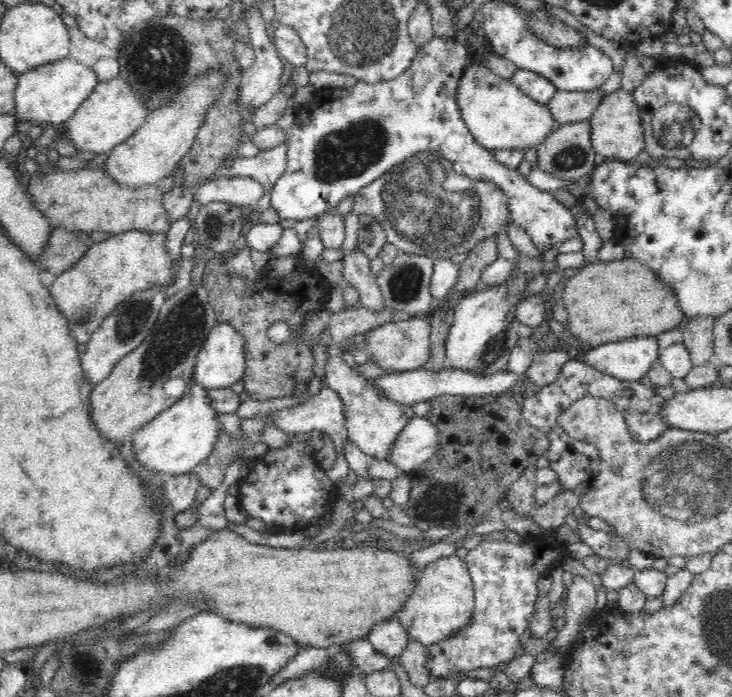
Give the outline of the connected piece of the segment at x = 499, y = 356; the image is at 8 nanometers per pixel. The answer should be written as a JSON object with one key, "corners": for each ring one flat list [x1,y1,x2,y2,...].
{"corners":[[520,256,518,270,515,270,514,278,506,280,500,288,480,287,475,294,460,298,454,305,454,320,448,328,448,336,444,338,445,364,450,369,470,371,474,375,487,377,494,373,504,371,512,348,518,340,518,331,508,334,512,328,512,322,506,320,506,312,510,312,510,306,516,306,520,300,520,292,528,286,528,278,536,276,542,270,542,260]]}

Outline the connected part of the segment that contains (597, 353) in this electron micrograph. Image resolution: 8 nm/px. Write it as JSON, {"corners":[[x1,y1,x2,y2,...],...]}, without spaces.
{"corners":[[656,337,622,338,584,350,582,361,602,374,640,381,659,357,659,349]]}

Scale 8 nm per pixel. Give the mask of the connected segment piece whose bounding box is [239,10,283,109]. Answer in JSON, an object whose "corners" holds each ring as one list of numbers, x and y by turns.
{"corners":[[260,10,248,15,249,38,256,59,251,68,244,70,239,88,241,104,251,104,257,109,265,105,280,90,283,74,282,58,277,46,270,41]]}

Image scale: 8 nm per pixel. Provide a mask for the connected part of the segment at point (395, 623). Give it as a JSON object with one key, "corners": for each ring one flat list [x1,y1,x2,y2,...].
{"corners":[[394,616,384,618,383,622,375,622,375,626,372,626,366,638,378,653,389,659,393,656,400,656,400,652,409,642,406,629]]}

